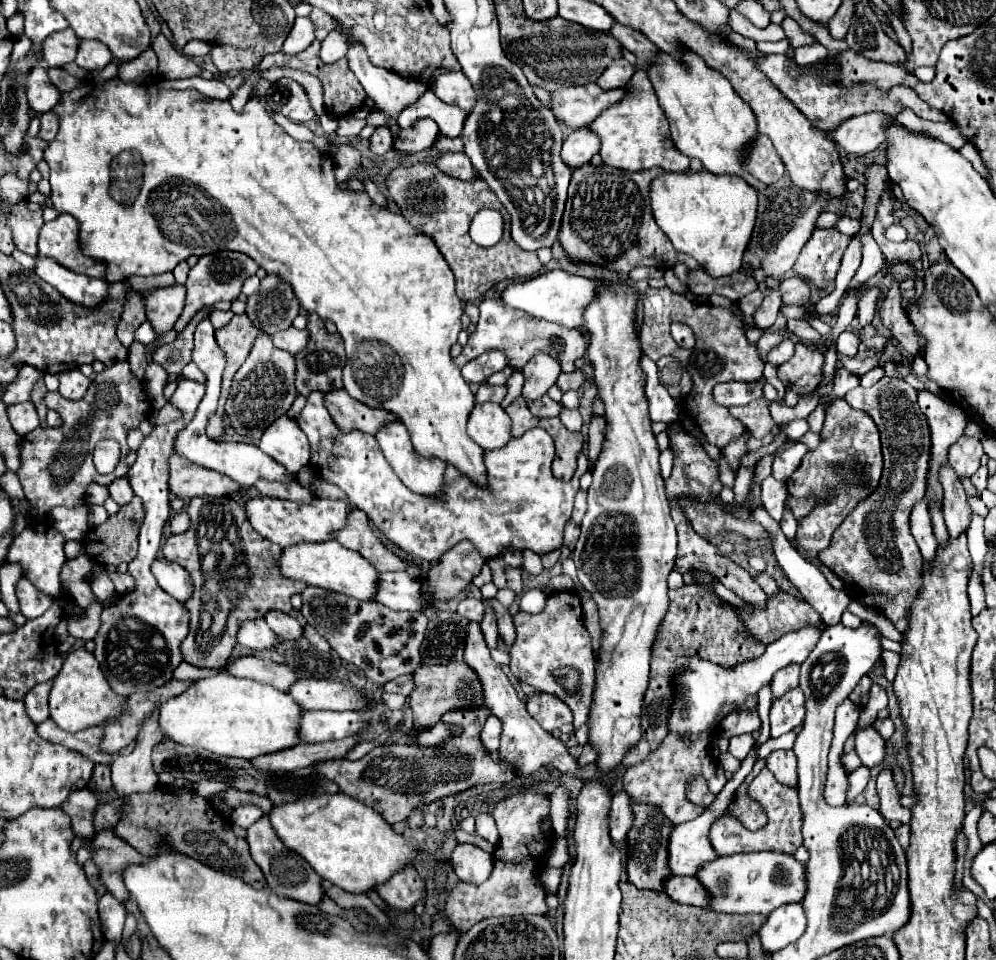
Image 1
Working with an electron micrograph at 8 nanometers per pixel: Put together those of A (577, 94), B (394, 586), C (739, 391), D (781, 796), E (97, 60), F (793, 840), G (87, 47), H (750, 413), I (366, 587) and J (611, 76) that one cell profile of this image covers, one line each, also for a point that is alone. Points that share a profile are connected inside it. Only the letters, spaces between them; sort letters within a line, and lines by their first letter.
A
B
C
D F
E G
H
I
J

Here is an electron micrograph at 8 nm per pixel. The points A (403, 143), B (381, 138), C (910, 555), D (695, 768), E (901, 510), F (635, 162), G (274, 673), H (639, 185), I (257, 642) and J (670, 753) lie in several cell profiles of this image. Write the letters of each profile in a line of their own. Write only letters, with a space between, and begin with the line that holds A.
A
B
C E
D J
F
G
H
I

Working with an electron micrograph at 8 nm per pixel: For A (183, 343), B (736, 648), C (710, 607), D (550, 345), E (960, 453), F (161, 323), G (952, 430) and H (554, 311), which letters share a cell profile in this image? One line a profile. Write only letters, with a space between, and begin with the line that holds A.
A
B C
D
E
F
G
H

